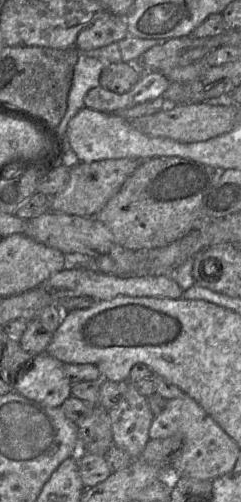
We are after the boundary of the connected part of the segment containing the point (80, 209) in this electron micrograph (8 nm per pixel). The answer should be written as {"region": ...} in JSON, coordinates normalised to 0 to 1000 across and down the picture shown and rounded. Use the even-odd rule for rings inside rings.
{"region":[[[506,315],[303,327],[274,371],[253,382],[212,392],[207,420],[344,432],[394,432],[498,378],[527,355],[589,321],[598,319]]]}

